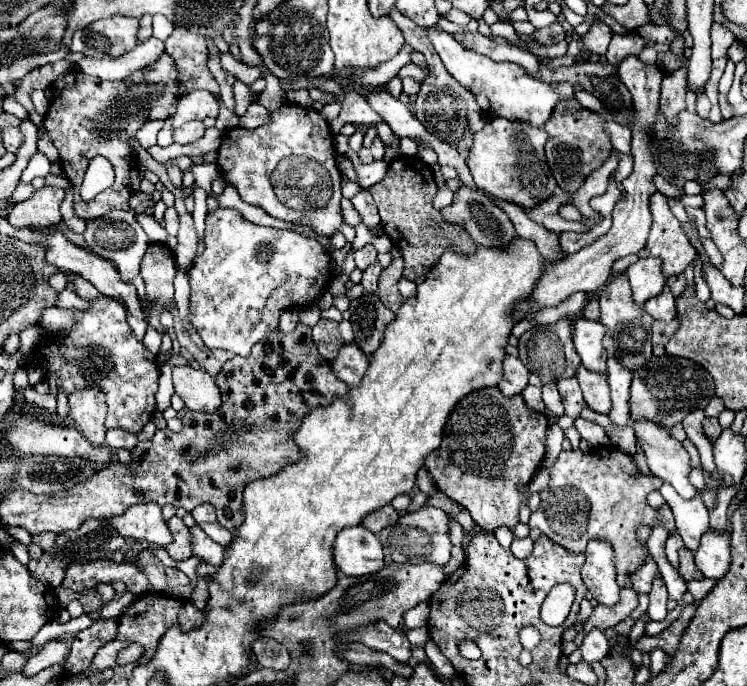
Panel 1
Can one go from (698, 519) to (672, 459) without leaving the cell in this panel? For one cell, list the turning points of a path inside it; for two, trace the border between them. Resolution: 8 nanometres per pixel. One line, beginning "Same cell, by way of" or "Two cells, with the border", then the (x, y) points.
Two cells, with the border (664, 483), (671, 484), (679, 493), (679, 496), (685, 500), (693, 499), (697, 496), (699, 490)

